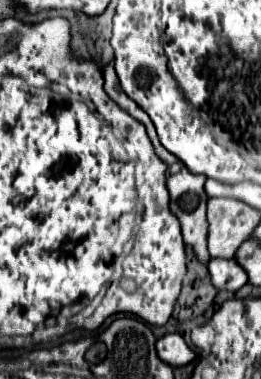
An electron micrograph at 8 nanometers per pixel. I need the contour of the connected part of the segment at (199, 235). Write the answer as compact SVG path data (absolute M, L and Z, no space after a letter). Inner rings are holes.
M184 165L178 173L168 173L168 191L170 191L170 207L172 213L180 219L182 235L188 245L194 247L198 259L208 263L210 255L206 251L208 239L208 221L206 221L206 203L208 195L204 191L206 175L194 175Z

